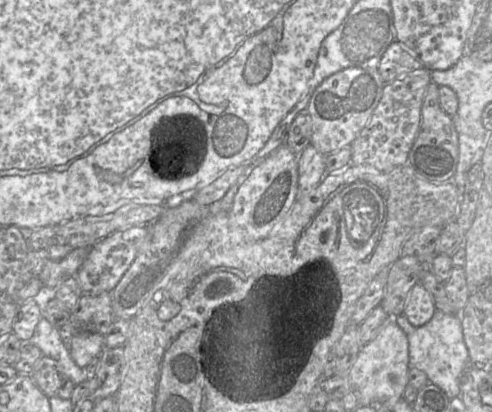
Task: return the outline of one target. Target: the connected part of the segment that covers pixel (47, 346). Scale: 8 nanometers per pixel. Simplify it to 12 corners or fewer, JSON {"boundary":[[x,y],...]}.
{"boundary":[[42,317],[33,336],[36,346],[56,360],[75,385],[87,379],[72,359],[59,329]]}

